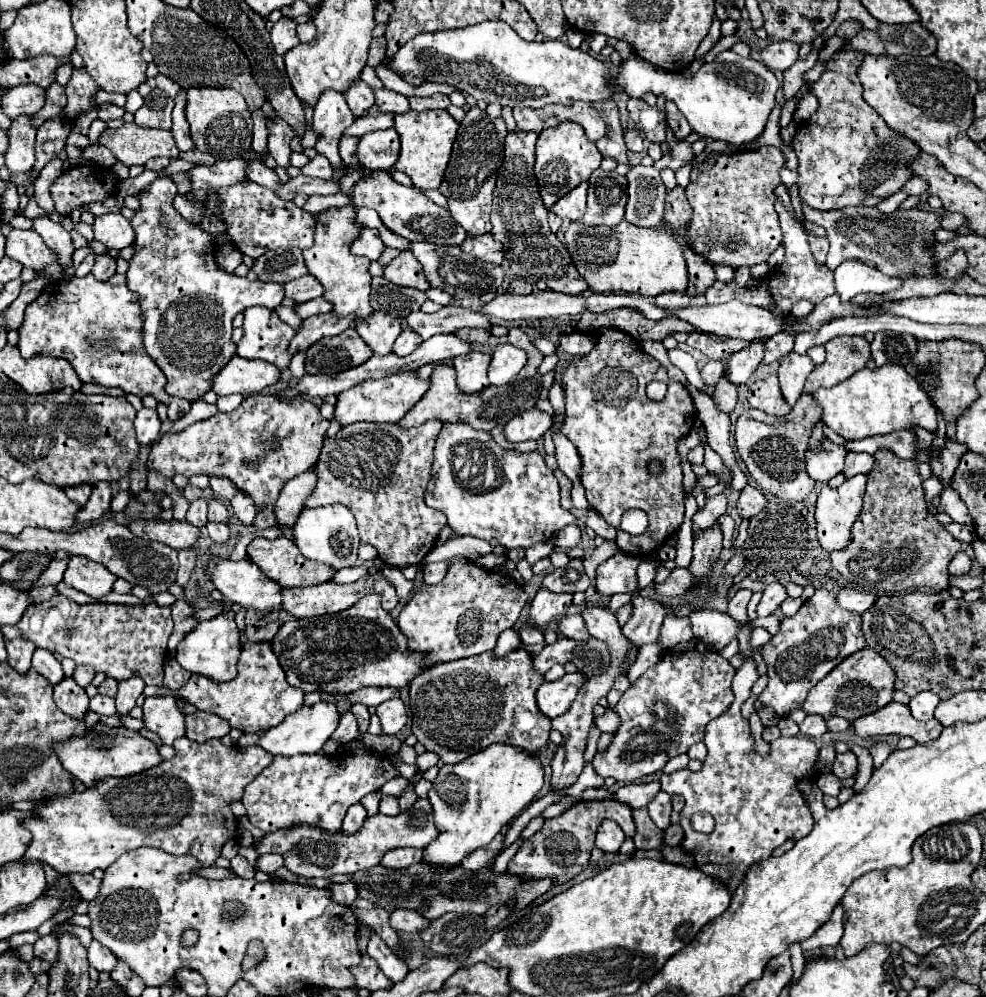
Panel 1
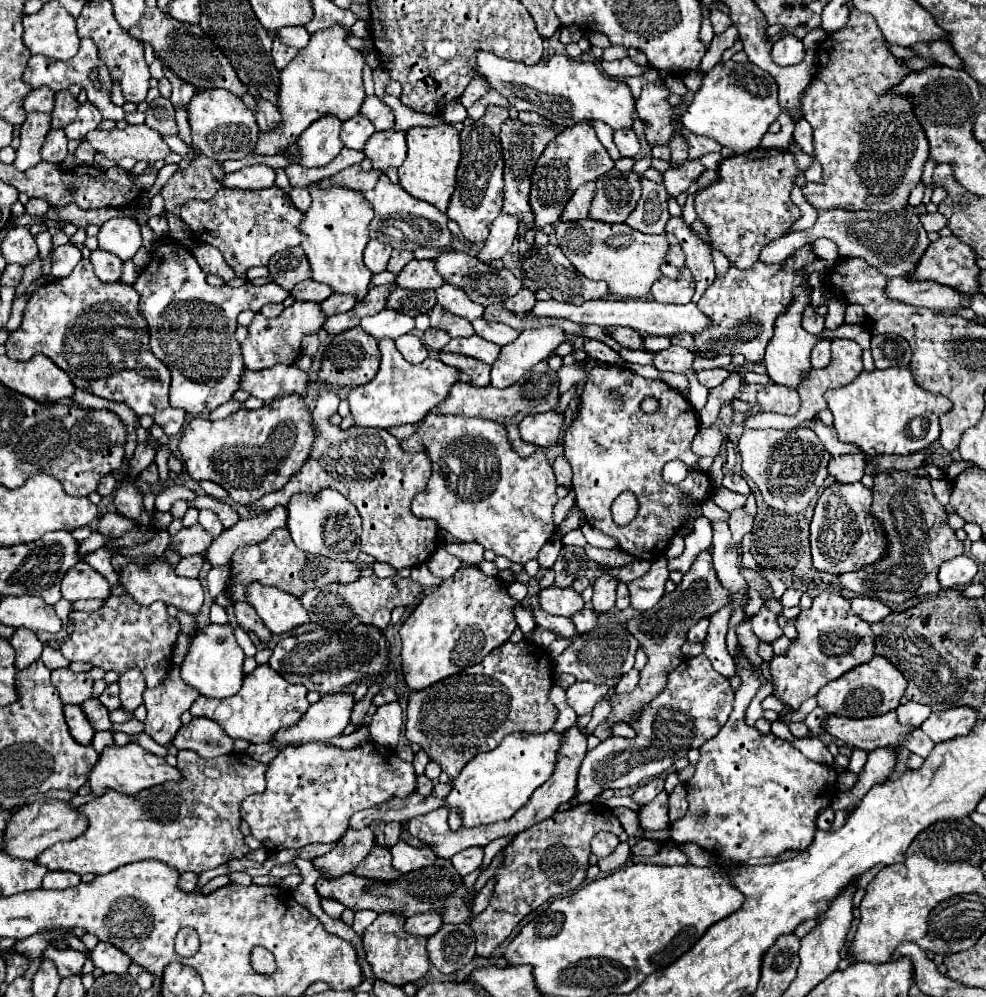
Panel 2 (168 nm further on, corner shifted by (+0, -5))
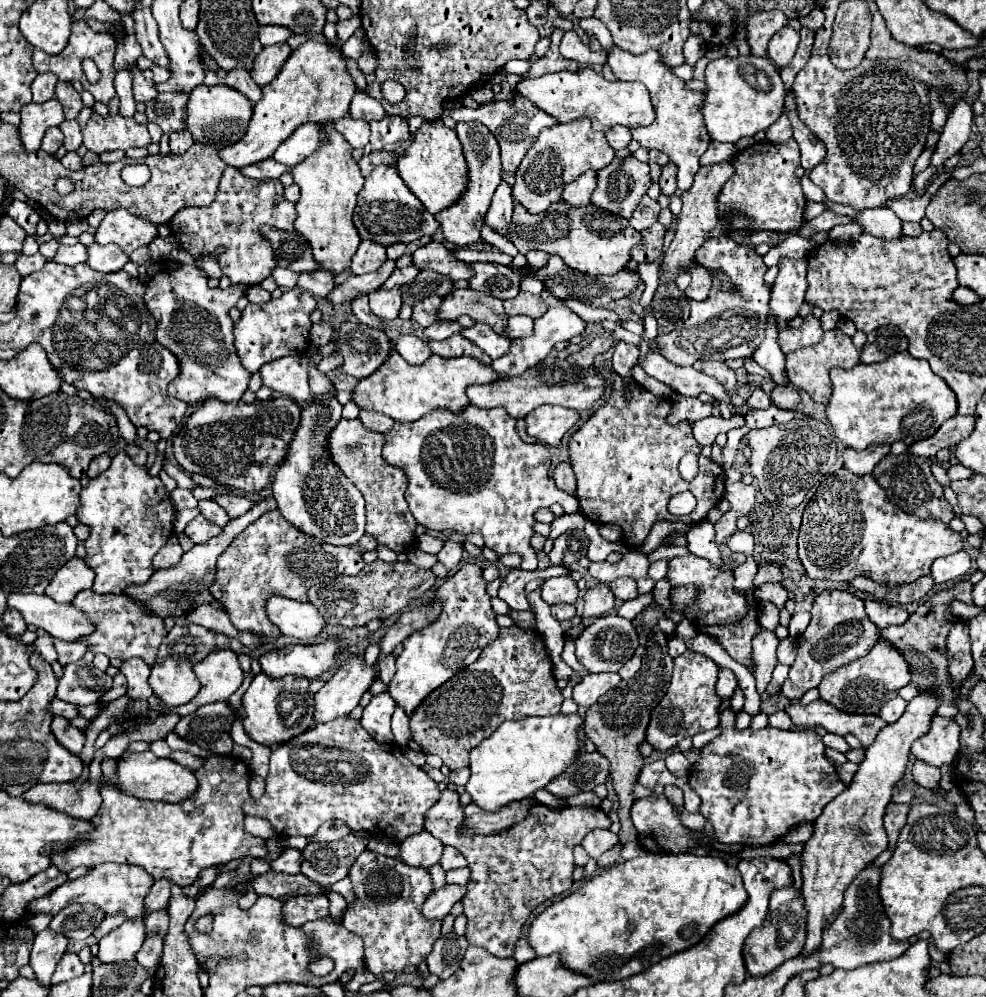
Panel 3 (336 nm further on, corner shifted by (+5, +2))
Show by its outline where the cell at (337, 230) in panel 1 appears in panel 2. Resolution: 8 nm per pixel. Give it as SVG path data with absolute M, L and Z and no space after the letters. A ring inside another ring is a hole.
M317 183L309 185L309 191L313 203L301 223L301 231L307 235L301 247L309 259L313 279L329 285L333 293L353 295L357 301L363 301L373 275L363 263L363 249L369 241L369 221L373 219L373 211L369 211L369 203L365 203L363 193L343 187L319 189Z

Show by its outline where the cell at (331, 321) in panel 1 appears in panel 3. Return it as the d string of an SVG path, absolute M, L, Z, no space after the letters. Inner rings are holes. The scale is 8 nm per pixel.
M412 264L412 266L408 266L408 268L396 268L394 270L394 274L386 280L386 284L384 284L384 288L394 288L396 284L408 284L408 282L412 282L416 276L418 276L418 268Z

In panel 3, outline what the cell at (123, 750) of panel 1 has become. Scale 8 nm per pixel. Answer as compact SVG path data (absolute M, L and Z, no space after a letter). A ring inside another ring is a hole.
M126 752L124 758L118 762L118 778L120 782L116 784L122 792L128 792L136 798L144 798L144 800L162 800L162 802L180 802L186 800L188 796L192 796L192 792L196 792L198 788L198 780L194 776L194 772L190 772L188 768L180 766L178 762L170 760L170 758L156 758L156 754L142 752L142 754L130 754Z

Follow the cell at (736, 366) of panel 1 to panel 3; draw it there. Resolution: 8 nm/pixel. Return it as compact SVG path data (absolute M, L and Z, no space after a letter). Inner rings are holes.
M672 396L672 412L668 414L668 424L678 424L682 420L696 422L712 414L712 404L704 404L698 398L688 396Z

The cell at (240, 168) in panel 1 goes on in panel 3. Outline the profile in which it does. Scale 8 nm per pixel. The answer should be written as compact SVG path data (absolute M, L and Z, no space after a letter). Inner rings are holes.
M268 158L268 160L262 160L248 168L242 168L240 172L254 180L268 180L268 178L280 178L284 172L288 172L288 166L276 162L274 158Z

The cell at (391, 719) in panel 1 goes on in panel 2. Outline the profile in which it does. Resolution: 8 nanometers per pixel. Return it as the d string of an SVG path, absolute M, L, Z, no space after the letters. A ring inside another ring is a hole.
M397 701L387 703L387 705L379 707L373 715L373 721L369 725L371 739L377 745L385 745L385 747L393 749L397 745L401 727L403 727L403 709L401 709L401 705Z

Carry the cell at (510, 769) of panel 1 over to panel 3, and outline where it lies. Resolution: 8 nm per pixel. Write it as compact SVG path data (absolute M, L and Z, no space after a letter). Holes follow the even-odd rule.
M576 712L500 724L492 736L470 752L472 776L466 784L466 792L470 792L474 804L484 810L496 810L514 800L532 798L536 790L544 788L576 760L580 752L578 730L582 726L584 718Z

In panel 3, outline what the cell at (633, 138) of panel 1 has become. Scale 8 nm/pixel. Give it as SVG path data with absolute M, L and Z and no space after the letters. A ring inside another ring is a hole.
M610 128L606 132L606 140L614 150L620 150L620 148L626 148L630 144L632 136L630 136L628 128Z

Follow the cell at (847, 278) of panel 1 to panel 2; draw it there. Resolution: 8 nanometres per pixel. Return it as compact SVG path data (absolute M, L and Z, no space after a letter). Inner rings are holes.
M891 279L885 285L885 295L889 299L929 309L957 309L969 307L967 299L961 299L957 291L947 289L945 285L931 281L909 281L909 279Z

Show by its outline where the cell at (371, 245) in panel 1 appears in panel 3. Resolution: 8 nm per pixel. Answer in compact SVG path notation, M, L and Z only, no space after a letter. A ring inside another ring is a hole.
M362 240L358 252L352 256L350 272L352 274L368 274L380 268L386 260L386 248L382 244L372 244L370 240Z

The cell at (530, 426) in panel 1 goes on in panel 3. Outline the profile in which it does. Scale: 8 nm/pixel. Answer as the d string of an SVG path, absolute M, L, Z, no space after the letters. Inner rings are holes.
M540 406L526 416L526 430L538 442L558 446L568 430L574 428L580 414L564 406Z

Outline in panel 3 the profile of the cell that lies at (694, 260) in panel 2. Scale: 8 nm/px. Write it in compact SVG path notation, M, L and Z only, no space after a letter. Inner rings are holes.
M694 268L692 270L692 282L684 294L690 300L698 300L698 302L706 300L708 292L710 292L710 284L712 284L712 280L708 280L708 272L704 268Z

